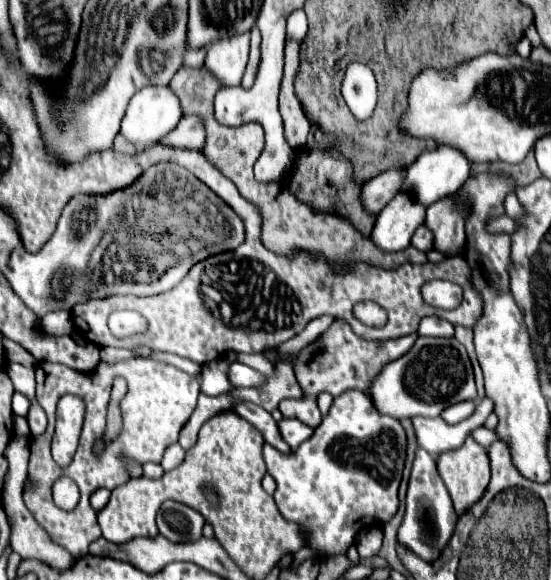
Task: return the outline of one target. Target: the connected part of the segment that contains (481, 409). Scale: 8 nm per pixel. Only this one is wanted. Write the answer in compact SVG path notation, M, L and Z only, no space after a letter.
M484 397L478 401L476 413L458 425L448 425L442 421L442 417L434 417L434 419L412 417L412 425L416 431L418 445L424 447L432 457L436 457L444 451L458 449L464 443L464 439L468 437L468 433L472 433L476 427L480 427L490 413L492 413L492 401L488 401L488 397Z

